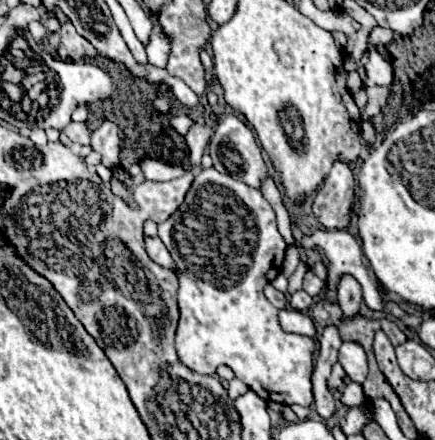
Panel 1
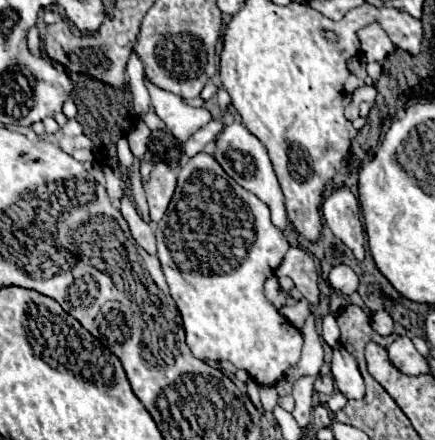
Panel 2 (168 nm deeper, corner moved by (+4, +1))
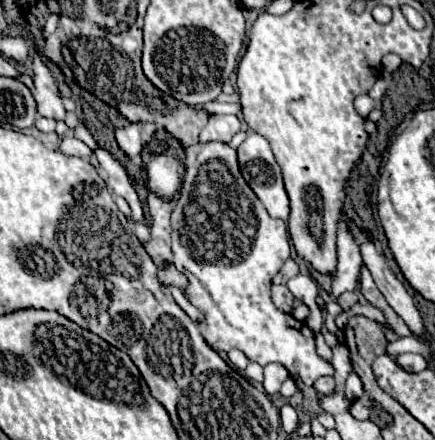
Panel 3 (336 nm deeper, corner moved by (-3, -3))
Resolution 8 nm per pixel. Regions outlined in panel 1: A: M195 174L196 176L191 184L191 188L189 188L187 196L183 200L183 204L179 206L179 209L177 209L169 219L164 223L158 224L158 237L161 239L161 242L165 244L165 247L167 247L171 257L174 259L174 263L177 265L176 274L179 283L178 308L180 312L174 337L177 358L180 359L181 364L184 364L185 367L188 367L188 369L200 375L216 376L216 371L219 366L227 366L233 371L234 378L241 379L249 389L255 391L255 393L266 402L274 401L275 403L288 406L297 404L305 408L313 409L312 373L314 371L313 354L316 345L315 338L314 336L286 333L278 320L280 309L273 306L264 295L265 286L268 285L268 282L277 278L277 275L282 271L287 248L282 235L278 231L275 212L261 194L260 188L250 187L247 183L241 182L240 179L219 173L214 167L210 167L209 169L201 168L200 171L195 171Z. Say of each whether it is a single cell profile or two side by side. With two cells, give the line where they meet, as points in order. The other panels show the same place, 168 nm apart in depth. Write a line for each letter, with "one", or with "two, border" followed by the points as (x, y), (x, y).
A: one

